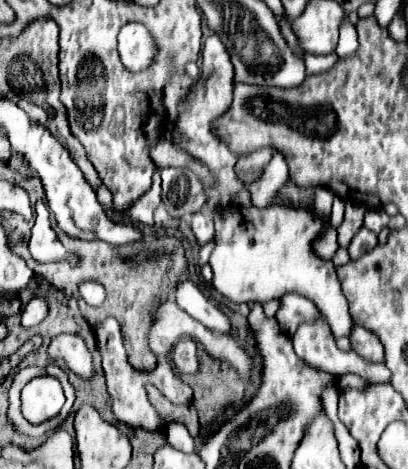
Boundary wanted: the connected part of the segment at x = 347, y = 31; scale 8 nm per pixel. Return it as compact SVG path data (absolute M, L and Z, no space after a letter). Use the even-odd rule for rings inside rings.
M347 20L345 26L341 26L341 40L339 40L339 46L337 46L337 54L339 56L349 56L349 54L355 54L357 52L357 30L355 26Z

